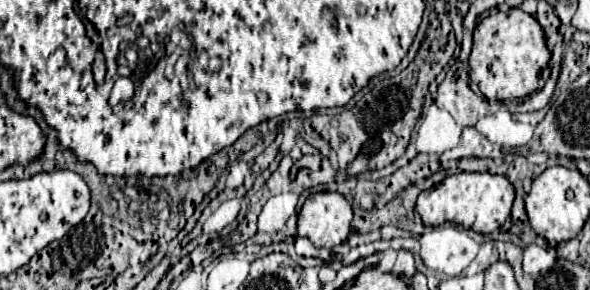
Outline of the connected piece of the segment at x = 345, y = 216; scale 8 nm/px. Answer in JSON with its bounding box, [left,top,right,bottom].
[298,193,352,251]

